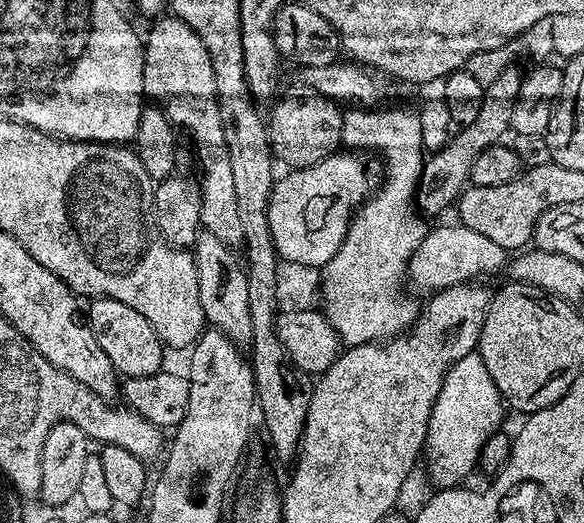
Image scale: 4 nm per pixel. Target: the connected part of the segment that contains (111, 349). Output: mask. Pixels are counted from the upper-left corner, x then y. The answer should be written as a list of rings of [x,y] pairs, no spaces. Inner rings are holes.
[[[94,298],[87,305],[86,321],[90,332],[94,340],[98,340],[102,352],[110,356],[110,364],[114,364],[117,375],[137,378],[160,373],[165,365],[166,347],[146,320],[146,316],[142,316],[142,312],[134,312],[130,304],[122,304],[122,300],[110,298]]]

